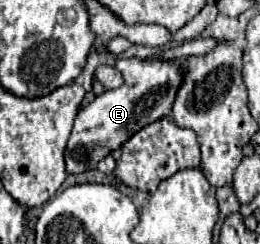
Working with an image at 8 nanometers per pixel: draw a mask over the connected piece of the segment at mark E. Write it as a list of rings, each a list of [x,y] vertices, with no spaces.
[[[115,56],[115,64],[117,64],[117,70],[123,74],[125,84],[117,90],[105,90],[91,104],[83,106],[77,112],[75,124],[65,148],[67,174],[83,174],[97,168],[97,162],[101,162],[111,152],[121,150],[121,146],[133,134],[137,134],[137,130],[145,128],[151,122],[157,122],[159,118],[171,112],[175,92],[179,90],[183,80],[183,74],[177,70],[177,62],[141,60],[141,58],[123,60]]]

